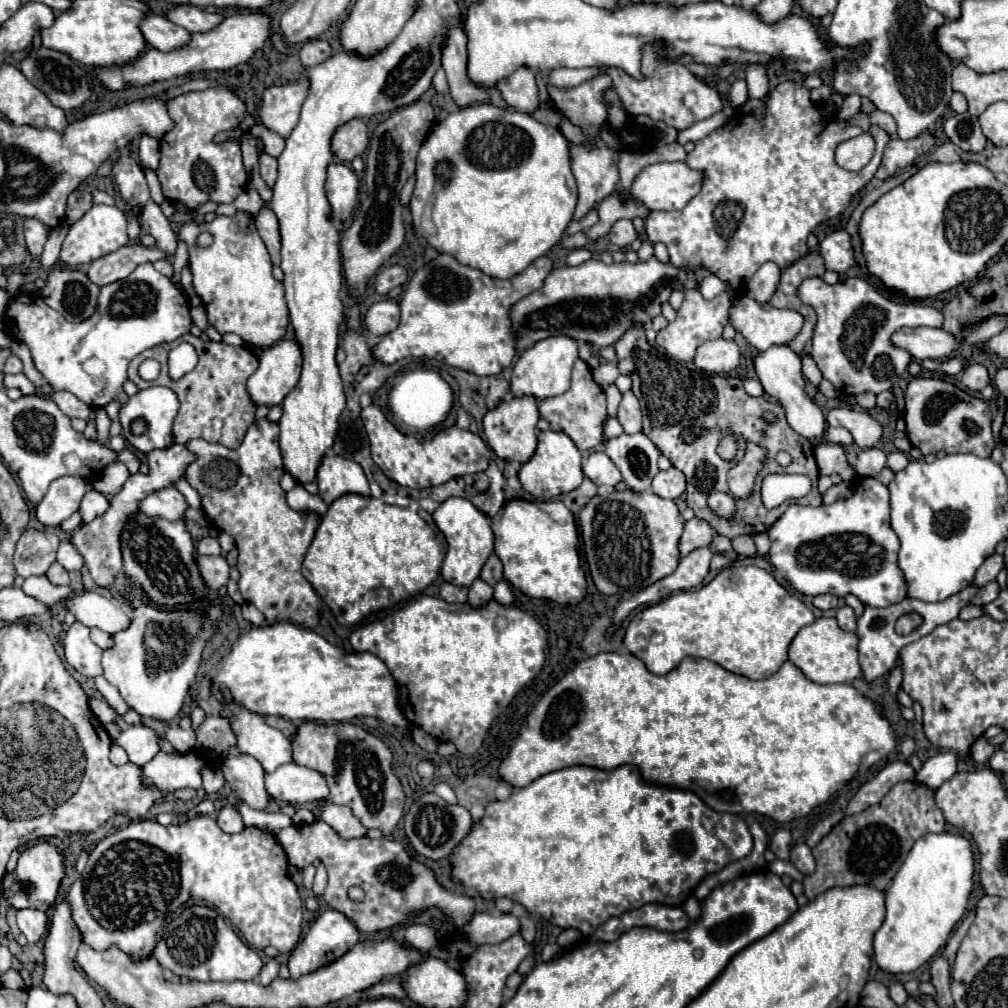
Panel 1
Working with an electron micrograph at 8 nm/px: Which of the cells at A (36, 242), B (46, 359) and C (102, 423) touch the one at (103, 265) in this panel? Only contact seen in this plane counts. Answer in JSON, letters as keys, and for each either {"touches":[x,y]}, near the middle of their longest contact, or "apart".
{"A":"apart","B":{"touches":[128,275]},"C":"apart"}

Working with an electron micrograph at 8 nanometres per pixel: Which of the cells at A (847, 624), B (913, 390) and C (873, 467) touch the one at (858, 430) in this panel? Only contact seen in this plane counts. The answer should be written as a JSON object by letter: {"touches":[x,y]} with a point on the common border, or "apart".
{"A":"apart","B":"apart","C":{"touches":[869,447]}}

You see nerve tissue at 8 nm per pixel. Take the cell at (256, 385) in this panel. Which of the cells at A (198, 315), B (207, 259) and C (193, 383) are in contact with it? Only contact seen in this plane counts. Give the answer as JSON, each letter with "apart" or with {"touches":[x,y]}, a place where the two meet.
{"A":"apart","B":{"touches":[273,344]},"C":{"touches":[247,380]}}

